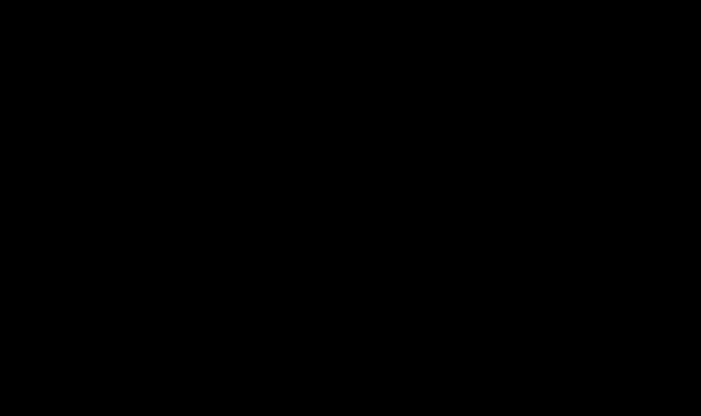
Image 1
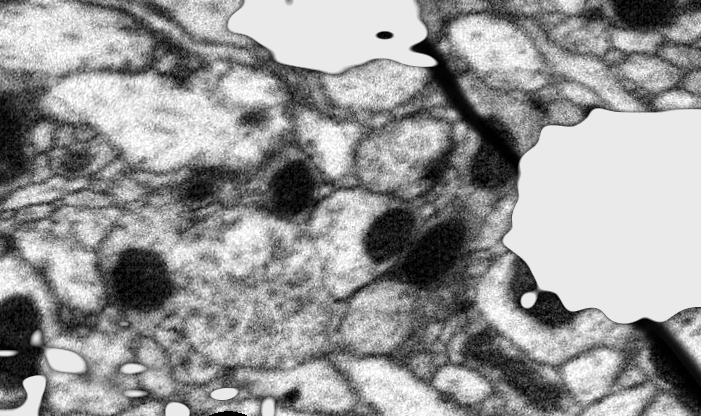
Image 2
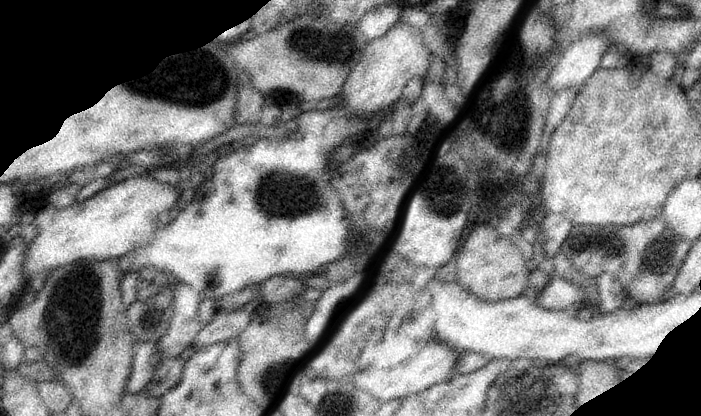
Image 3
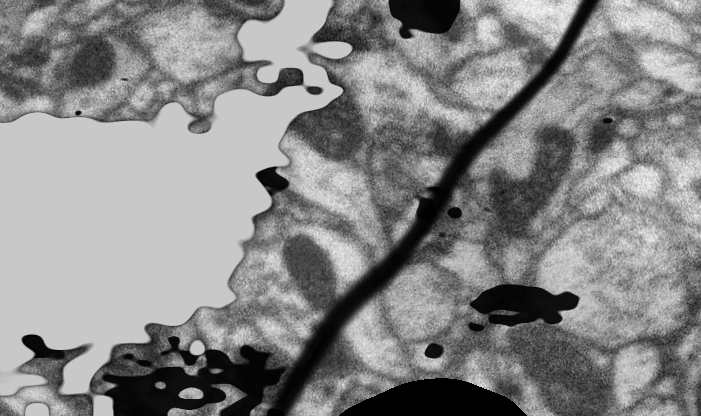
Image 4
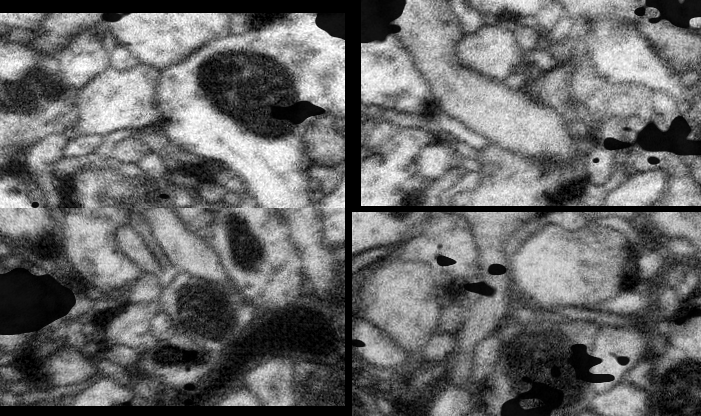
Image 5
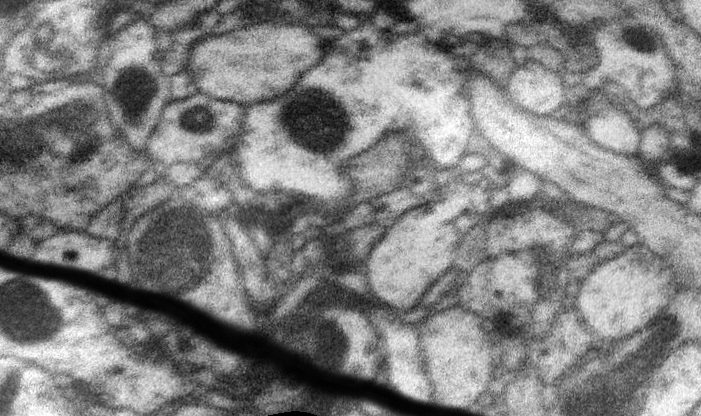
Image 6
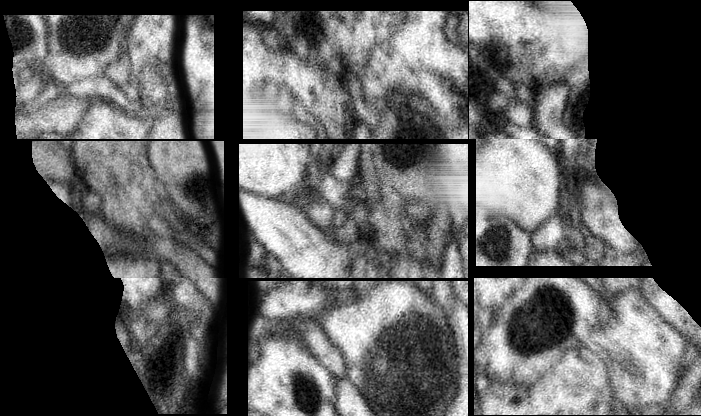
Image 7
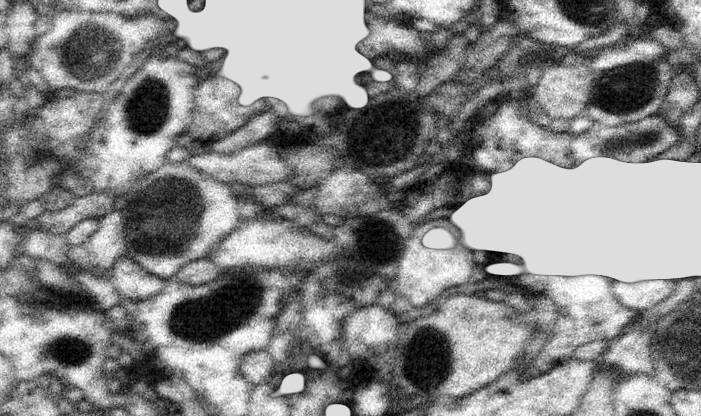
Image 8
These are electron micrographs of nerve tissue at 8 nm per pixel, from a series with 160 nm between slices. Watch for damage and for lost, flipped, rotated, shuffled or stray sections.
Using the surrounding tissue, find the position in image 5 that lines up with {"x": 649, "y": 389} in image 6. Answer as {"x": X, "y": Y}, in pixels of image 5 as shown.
{"x": 607, "y": 338}

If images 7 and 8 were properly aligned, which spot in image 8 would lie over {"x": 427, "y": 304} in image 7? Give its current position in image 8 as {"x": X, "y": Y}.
{"x": 206, "y": 191}

